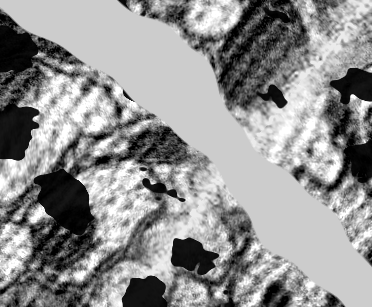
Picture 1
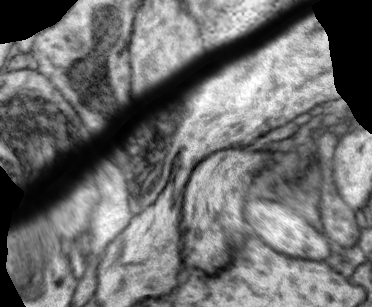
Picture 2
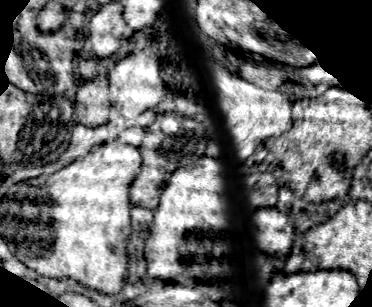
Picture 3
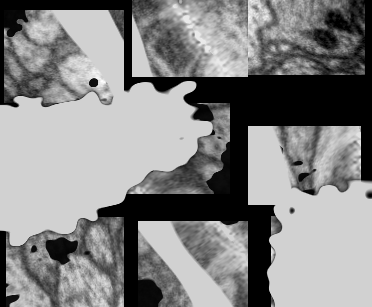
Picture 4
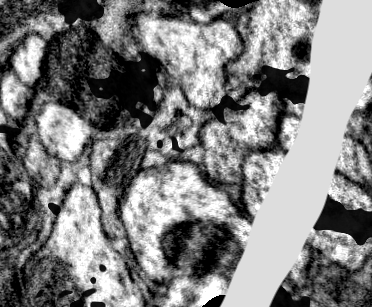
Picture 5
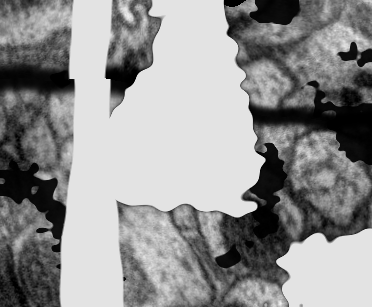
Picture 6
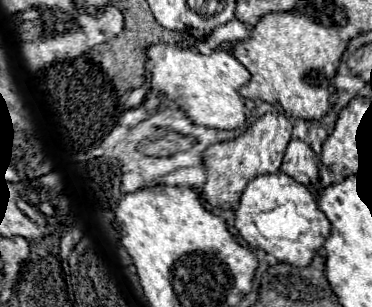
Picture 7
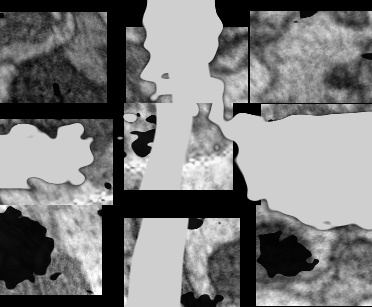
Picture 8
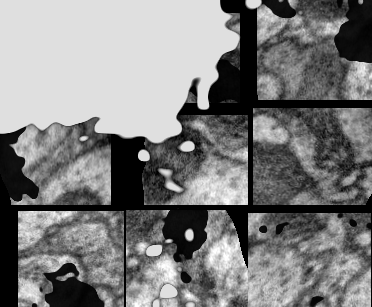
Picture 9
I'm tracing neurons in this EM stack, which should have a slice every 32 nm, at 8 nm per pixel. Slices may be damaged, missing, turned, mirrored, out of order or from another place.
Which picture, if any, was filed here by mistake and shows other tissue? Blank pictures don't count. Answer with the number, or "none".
2

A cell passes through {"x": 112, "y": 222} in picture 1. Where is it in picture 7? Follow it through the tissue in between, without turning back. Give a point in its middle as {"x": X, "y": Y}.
{"x": 184, "y": 261}

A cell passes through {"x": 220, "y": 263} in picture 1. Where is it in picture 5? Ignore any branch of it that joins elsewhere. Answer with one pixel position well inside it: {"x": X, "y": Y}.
{"x": 251, "y": 122}

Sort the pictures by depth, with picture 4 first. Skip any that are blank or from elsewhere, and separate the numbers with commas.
4, 6, 9, 3, 8, 5, 7, 1

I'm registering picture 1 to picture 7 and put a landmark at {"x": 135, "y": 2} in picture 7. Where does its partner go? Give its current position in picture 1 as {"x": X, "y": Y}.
{"x": 368, "y": 54}

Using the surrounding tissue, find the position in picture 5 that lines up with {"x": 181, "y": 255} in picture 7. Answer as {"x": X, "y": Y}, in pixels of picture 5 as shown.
{"x": 173, "y": 226}

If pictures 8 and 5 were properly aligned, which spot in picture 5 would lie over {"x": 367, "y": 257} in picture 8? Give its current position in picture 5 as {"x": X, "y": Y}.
{"x": 345, "y": 282}

